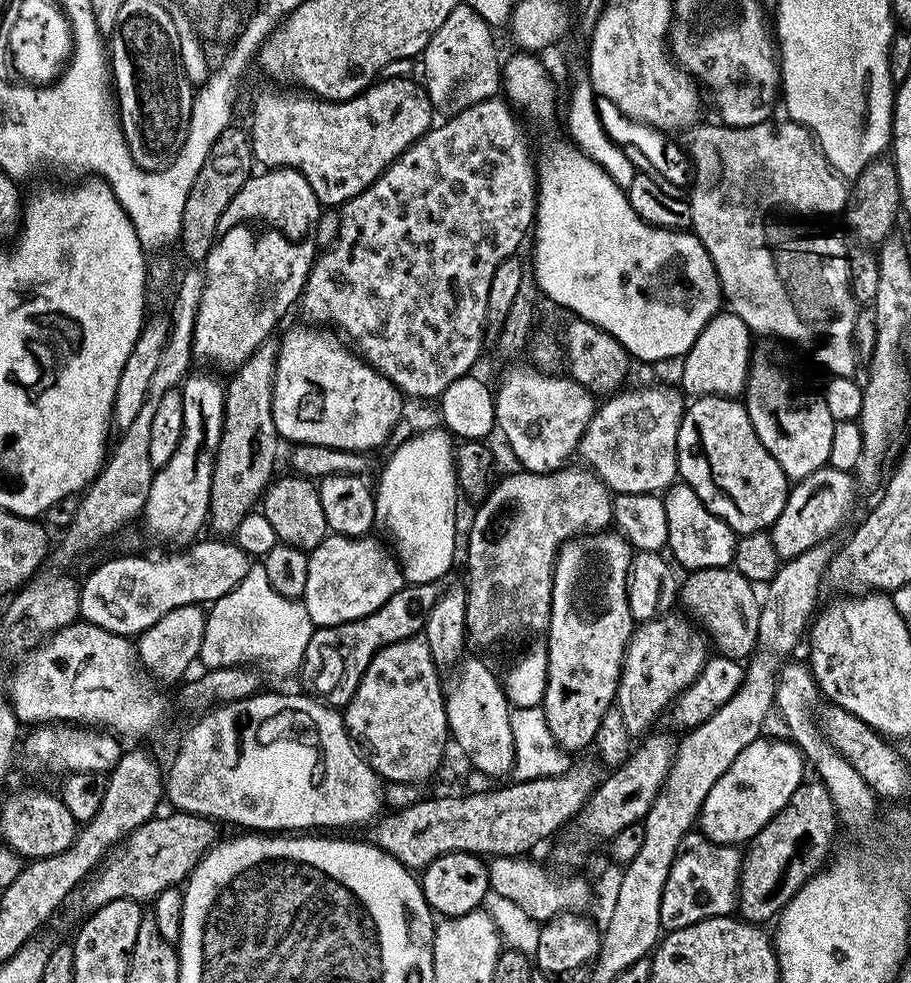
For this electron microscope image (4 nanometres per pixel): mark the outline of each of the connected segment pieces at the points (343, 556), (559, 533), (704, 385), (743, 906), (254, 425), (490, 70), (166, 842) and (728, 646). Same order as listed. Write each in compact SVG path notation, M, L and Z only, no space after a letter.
M330 534L308 553L306 590L302 603L313 624L321 628L350 622L378 610L390 594L405 585L397 558L368 536Z
M565 466L554 472L516 470L479 501L468 528L468 584L466 632L476 644L488 648L503 640L547 633L552 601L552 571L560 547L573 536L605 531L612 524L613 493L587 467Z
M721 310L698 334L694 346L683 356L684 369L680 372L679 387L689 397L731 396L739 397L748 381L748 364L754 351L753 333L749 332L746 322L735 316L731 310Z
M806 780L800 784L786 806L782 806L782 810L778 810L778 814L774 814L774 818L770 818L770 822L766 822L766 826L762 826L760 833L747 845L744 865L740 871L739 919L757 926L768 926L779 917L780 911L788 905L790 898L794 898L794 894L798 894L800 887L829 863L828 851L836 836L836 819L836 804L823 783L819 780Z
M269 338L242 362L242 366L231 373L232 381L227 381L224 389L224 421L222 422L222 440L218 442L218 452L214 458L214 472L210 482L210 510L207 527L213 528L220 538L235 537L239 524L257 507L257 500L273 479L276 468L276 427L272 413L272 383L276 373L276 359L280 349L279 339Z
M462 2L447 15L446 21L435 32L420 55L420 62L424 70L422 82L432 102L433 109L444 116L456 115L462 109L480 101L493 99L502 88L502 68L498 50L494 42L494 30L480 14L472 9L467 2Z
M176 810L172 814L157 814L124 837L103 867L83 885L84 904L88 910L101 908L106 902L115 900L155 901L162 890L179 885L196 867L201 856L217 843L217 821L184 811Z
M706 567L689 571L679 587L685 613L705 632L721 656L743 661L756 649L760 598L752 582L733 567Z

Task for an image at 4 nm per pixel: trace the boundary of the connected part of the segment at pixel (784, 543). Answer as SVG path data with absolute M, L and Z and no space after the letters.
M831 466L814 470L814 474L806 474L806 478L795 481L789 487L788 501L786 506L782 506L782 514L778 514L770 529L774 550L778 550L781 561L798 558L798 554L835 537L835 532L843 526L844 519L856 504L856 488L858 484L852 472Z

